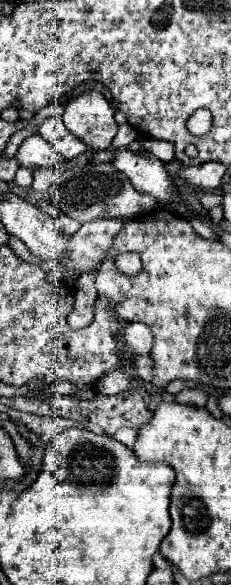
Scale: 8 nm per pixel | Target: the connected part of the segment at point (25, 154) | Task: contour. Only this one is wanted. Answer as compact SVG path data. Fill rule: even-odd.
M38 134L22 142L22 146L16 152L16 160L20 160L20 166L30 170L52 168L66 162L66 158L58 150L52 150L52 146L48 146L48 142L44 142L44 138L40 138Z

